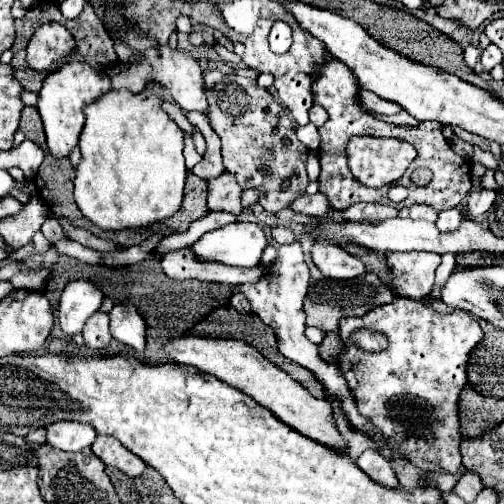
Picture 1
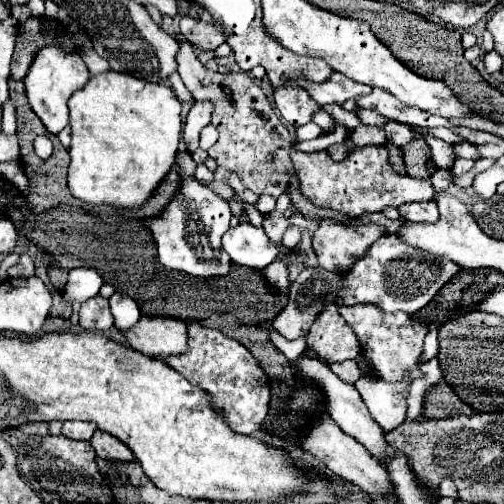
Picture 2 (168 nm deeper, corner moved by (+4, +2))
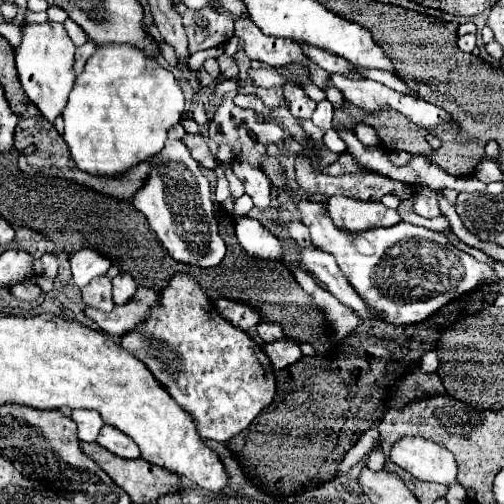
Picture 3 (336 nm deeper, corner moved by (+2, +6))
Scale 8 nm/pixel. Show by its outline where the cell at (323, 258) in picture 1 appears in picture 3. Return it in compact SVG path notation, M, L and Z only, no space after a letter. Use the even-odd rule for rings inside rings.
M333 196L327 200L327 210L333 224L351 234L359 234L371 228L387 228L401 222L397 210L385 208L381 202L357 202L345 196Z

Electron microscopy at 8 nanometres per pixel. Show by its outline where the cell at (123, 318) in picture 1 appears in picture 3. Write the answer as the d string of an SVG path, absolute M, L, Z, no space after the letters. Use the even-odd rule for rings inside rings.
M119 274L113 278L113 300L115 304L123 306L129 302L129 298L133 298L137 286L133 282L133 278L129 278L129 274Z

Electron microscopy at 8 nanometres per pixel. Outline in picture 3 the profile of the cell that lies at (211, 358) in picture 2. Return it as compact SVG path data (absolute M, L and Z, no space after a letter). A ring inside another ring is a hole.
M177 274L169 282L147 326L125 334L121 346L149 366L181 408L197 416L199 434L205 440L231 440L275 396L275 374L263 348L229 324L189 276Z

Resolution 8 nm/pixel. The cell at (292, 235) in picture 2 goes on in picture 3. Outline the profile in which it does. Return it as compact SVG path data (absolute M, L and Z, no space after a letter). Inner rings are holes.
M303 200L299 202L301 222L311 232L311 242L331 252L337 266L361 296L367 306L373 306L385 314L391 324L415 324L429 318L447 302L459 300L473 292L479 284L499 280L497 274L487 266L477 262L473 256L459 252L453 244L441 244L441 234L413 226L409 222L399 222L391 228L373 228L361 234L345 234L333 226L325 204Z

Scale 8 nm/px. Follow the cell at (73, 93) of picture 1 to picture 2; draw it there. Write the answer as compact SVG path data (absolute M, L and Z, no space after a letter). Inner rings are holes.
M47 44L37 50L37 54L29 66L29 72L23 78L23 84L25 84L25 94L29 100L29 106L41 118L41 122L45 124L45 128L51 134L61 132L69 124L67 100L75 90L83 88L83 84L87 80L89 80L89 70L77 52L67 52L55 44Z

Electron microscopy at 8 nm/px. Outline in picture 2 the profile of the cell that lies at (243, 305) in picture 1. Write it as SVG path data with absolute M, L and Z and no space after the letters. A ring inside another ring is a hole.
M272 320L266 323L265 328L268 331L271 342L282 351L289 361L297 359L303 353L306 342L302 338L289 341L281 336L272 326Z

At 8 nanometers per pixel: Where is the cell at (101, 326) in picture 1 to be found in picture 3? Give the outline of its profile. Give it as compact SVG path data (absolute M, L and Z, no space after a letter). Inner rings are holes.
M107 276L97 278L97 282L85 286L85 290L81 290L81 296L83 304L89 308L97 308L103 312L111 312L115 308L115 302L111 298L111 280Z

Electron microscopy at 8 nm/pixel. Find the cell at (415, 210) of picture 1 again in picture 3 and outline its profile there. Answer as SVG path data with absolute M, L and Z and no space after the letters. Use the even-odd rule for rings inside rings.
M417 184L415 186L415 198L413 198L413 212L423 216L423 218L437 218L441 216L439 210L439 200L437 200L437 190L425 186L425 184Z

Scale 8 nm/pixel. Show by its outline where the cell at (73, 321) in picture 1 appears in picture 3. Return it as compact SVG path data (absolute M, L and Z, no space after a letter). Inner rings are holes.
M79 250L71 256L71 272L73 272L73 282L79 286L79 288L85 288L93 278L99 278L99 276L105 276L111 262L97 254L95 250Z

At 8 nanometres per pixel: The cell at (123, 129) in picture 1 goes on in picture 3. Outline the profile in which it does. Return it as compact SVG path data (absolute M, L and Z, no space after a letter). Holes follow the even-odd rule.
M103 46L89 58L83 74L77 76L69 94L67 106L63 108L63 138L79 170L93 178L121 178L133 166L147 162L161 152L169 128L181 122L183 108L185 98L171 70L163 68L159 62L149 62L149 58L131 46Z

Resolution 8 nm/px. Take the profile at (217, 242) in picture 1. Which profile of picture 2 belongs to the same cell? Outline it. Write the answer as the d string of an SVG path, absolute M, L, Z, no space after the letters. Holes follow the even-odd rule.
M241 222L239 226L227 230L223 234L223 248L235 264L257 270L267 268L271 262L279 262L279 258L287 264L305 264L303 256L295 248L287 248L283 244L275 248L265 230L249 222Z

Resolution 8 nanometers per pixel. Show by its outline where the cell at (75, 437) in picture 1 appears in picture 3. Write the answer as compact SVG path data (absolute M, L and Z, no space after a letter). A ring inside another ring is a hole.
M73 410L71 420L77 424L77 432L79 432L79 438L83 442L95 442L97 440L97 434L103 426L99 412L95 412L95 410Z

